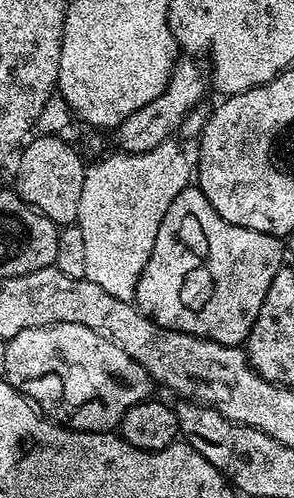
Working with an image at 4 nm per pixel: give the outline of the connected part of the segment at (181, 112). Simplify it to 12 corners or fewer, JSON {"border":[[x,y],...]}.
{"border":[[184,55],[164,94],[115,126],[126,153],[173,136],[210,89],[206,69]]}

